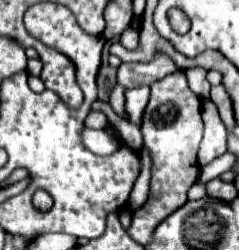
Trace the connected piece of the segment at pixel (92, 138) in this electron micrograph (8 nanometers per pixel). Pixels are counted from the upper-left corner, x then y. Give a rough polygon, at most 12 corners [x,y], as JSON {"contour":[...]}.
{"contour":[[85,130],[83,146],[107,156],[119,148],[119,140],[105,130]]}

